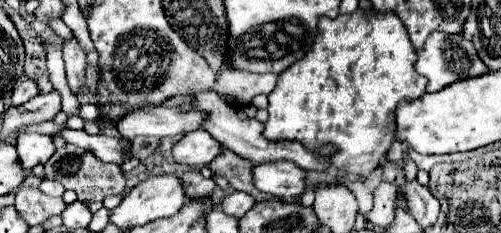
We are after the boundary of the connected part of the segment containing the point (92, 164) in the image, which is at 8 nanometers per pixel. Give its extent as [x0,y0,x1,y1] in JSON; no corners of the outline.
[45,144,125,212]

